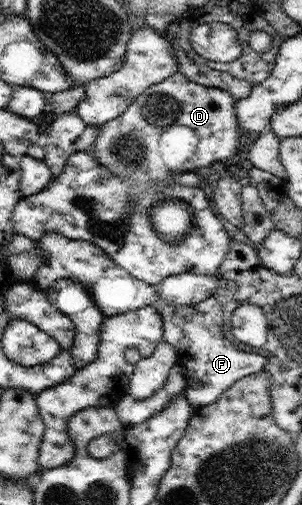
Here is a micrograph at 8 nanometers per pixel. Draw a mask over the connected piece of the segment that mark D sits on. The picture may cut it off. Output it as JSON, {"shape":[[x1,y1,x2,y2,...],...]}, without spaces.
{"shape":[[177,71,171,77,161,81,161,83,150,85,119,117,111,121,106,121,104,124,98,126,98,134,96,135,93,147,94,156,96,160,109,171,120,175,120,177,124,177,124,179,128,179,128,185,133,187,133,189,135,185,148,187,148,185,152,185,152,183,156,183,156,185,171,185,174,181,170,176,172,173,201,172,206,167,211,169,211,165,215,161,221,164,226,158,234,155,236,149,239,148,240,137,240,127,238,126,236,116,236,104,237,100,235,100,228,91,191,81,188,77,185,77]]}

